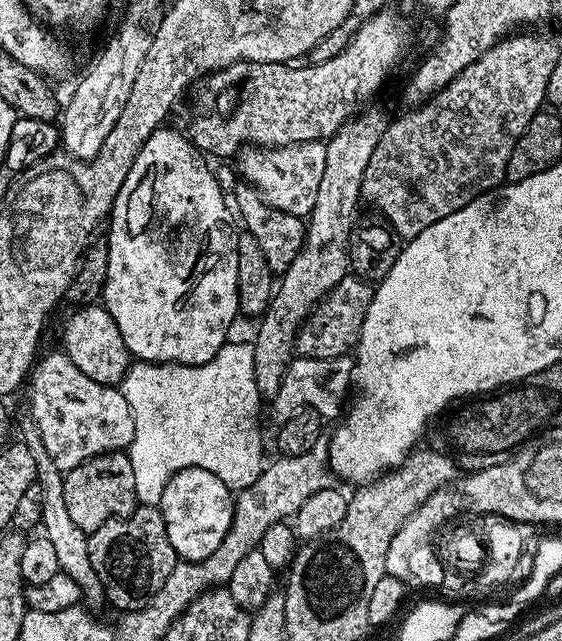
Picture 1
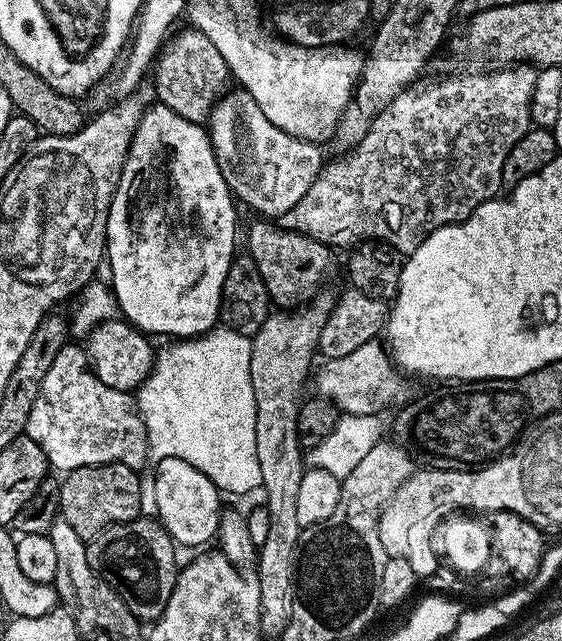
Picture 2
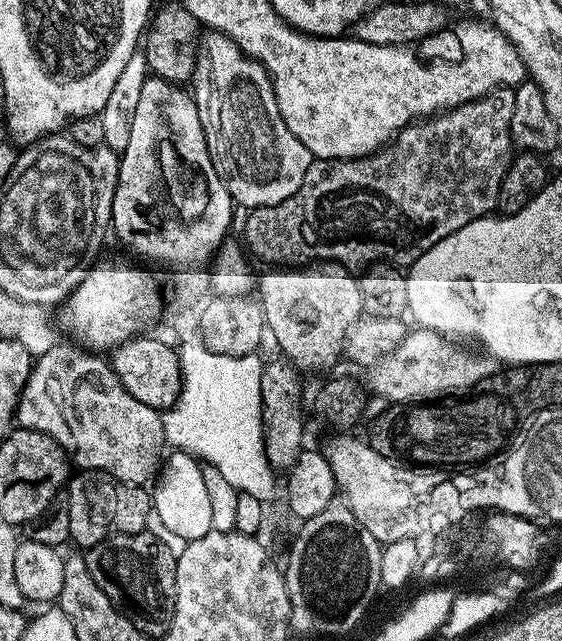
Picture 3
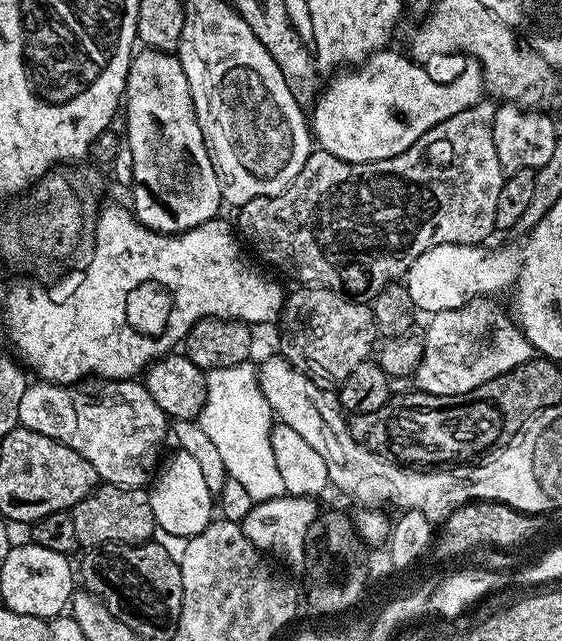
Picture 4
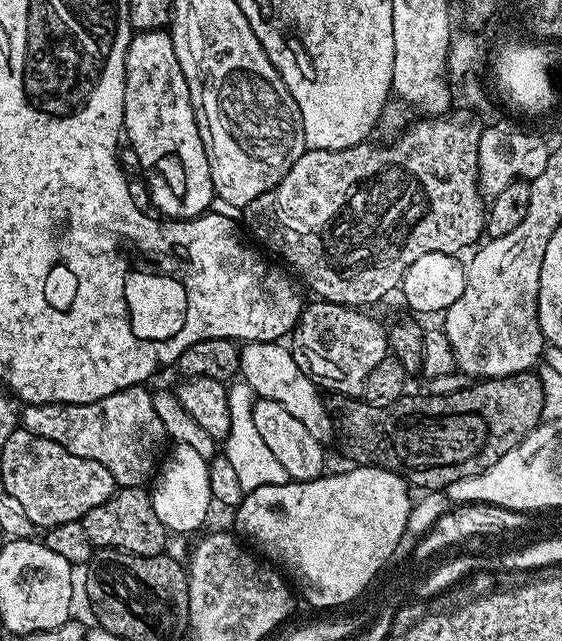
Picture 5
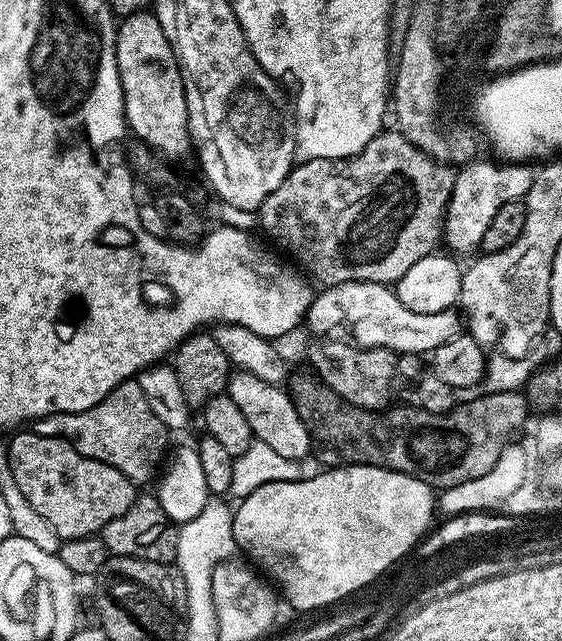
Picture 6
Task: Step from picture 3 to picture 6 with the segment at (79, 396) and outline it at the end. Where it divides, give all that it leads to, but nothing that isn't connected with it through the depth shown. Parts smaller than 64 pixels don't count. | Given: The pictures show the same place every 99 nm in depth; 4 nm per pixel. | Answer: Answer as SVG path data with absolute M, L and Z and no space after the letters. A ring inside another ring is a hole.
M136 378L122 382L90 410L44 416L40 420L31 421L30 428L43 436L61 436L71 442L83 456L106 462L122 470L126 478L140 486L152 475L157 475L165 459L164 447L170 439L168 429L162 426L162 422L158 422L154 410L150 410L149 404L146 403L146 397L142 395L142 386Z

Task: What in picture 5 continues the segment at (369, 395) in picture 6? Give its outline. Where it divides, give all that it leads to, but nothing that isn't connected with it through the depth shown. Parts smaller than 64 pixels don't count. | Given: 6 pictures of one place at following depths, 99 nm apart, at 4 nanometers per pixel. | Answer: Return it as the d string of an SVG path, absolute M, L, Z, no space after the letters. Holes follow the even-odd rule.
M314 300L314 303L311 301L305 305L299 322L290 334L290 349L297 366L304 374L311 377L316 385L337 395L357 398L364 393L365 378L370 376L374 367L378 366L378 363L382 362L390 352L387 329L384 324L382 326L366 315L365 311L321 300Z

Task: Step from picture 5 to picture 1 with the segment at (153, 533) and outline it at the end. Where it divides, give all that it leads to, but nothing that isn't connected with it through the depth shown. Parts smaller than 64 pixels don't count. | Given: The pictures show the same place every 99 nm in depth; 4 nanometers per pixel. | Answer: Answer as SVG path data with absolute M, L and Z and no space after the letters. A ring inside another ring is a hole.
M127 451L103 452L70 471L64 473L64 493L66 494L66 510L70 513L70 519L78 526L78 530L91 533L98 530L111 520L118 520L121 516L128 516L138 506L136 491L134 490L134 466L130 466L130 458Z

